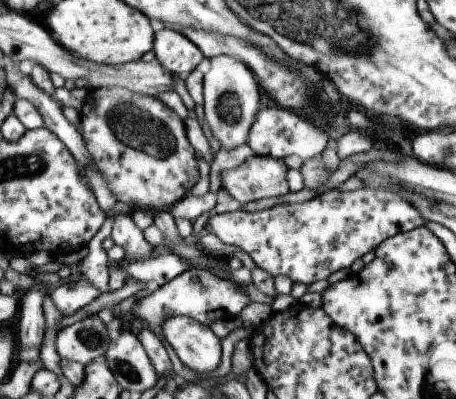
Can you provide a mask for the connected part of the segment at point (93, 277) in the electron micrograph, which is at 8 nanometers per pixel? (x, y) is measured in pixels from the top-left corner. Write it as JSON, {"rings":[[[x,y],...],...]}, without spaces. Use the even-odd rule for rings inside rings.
{"rings":[[[105,211],[105,225],[101,227],[101,231],[91,239],[91,249],[89,255],[83,257],[76,272],[87,279],[92,285],[95,285],[99,291],[107,292],[109,288],[109,269],[106,266],[109,257],[107,252],[101,248],[101,243],[104,238],[111,236],[112,233],[112,219],[111,215]]]}

